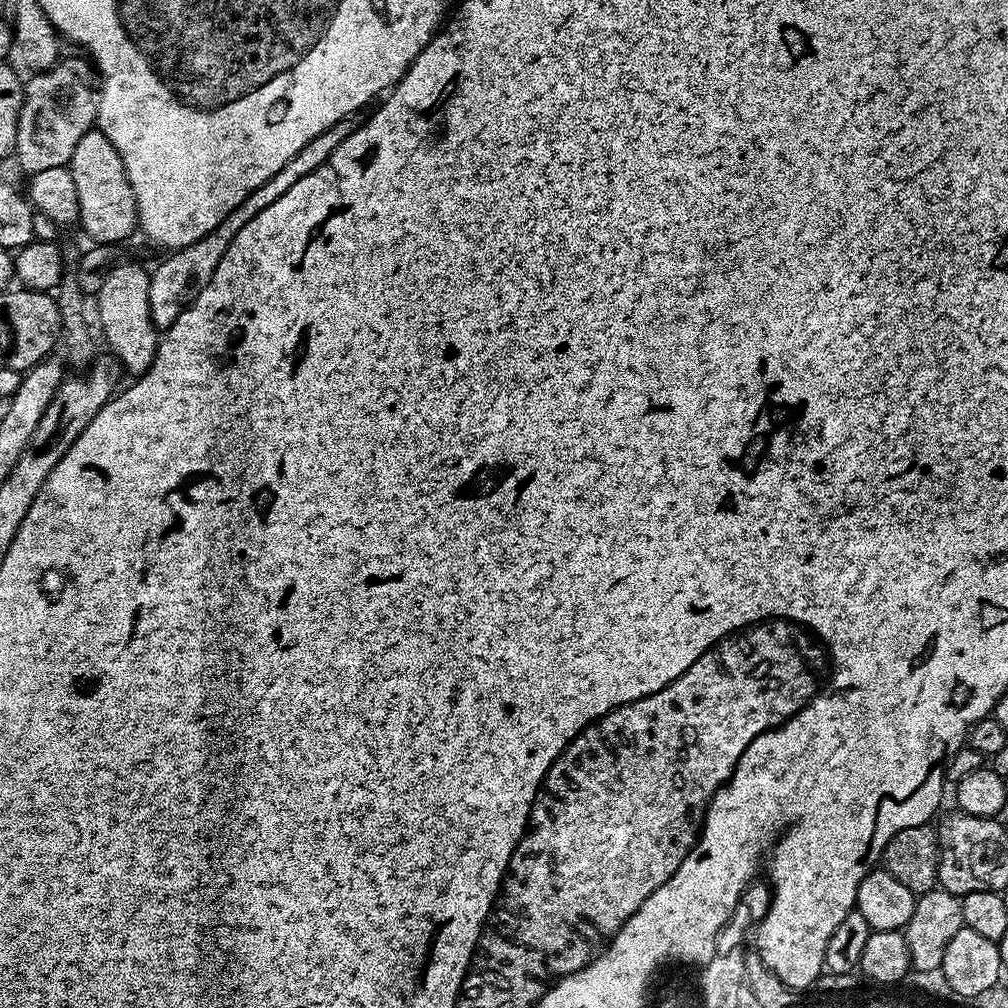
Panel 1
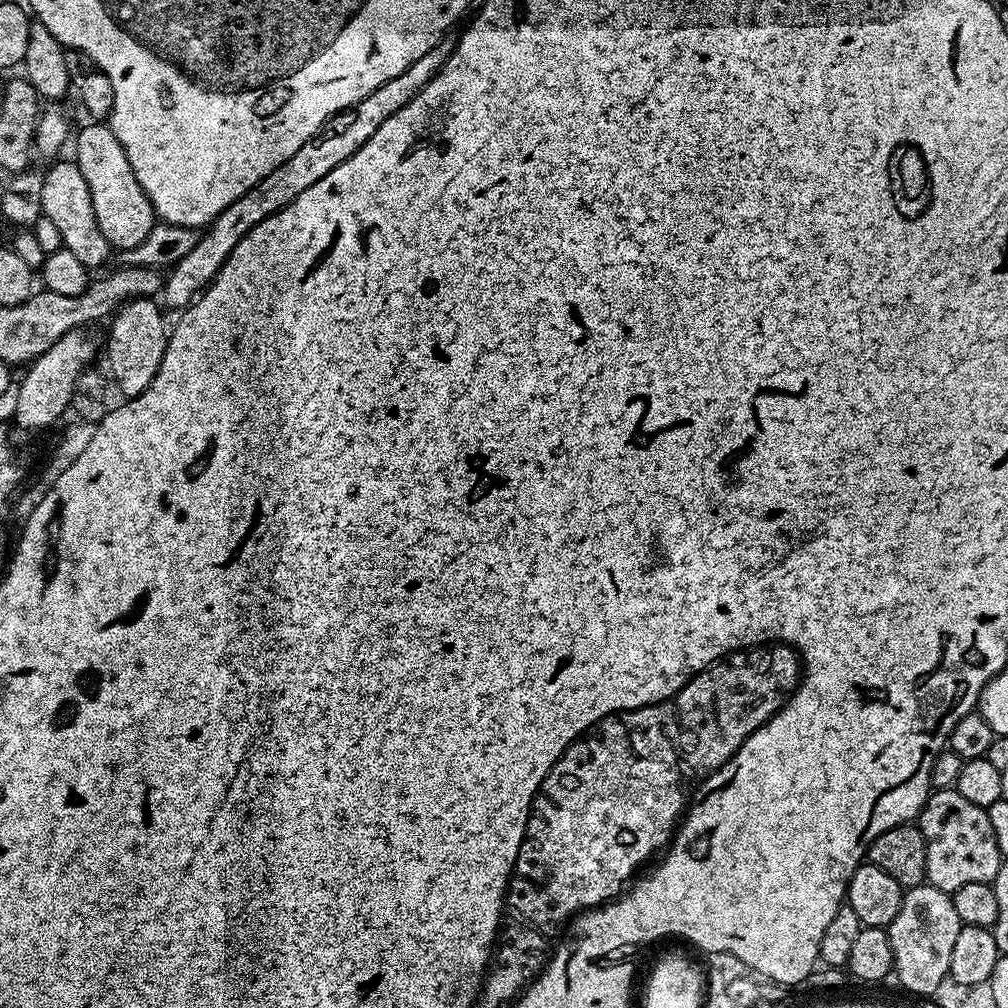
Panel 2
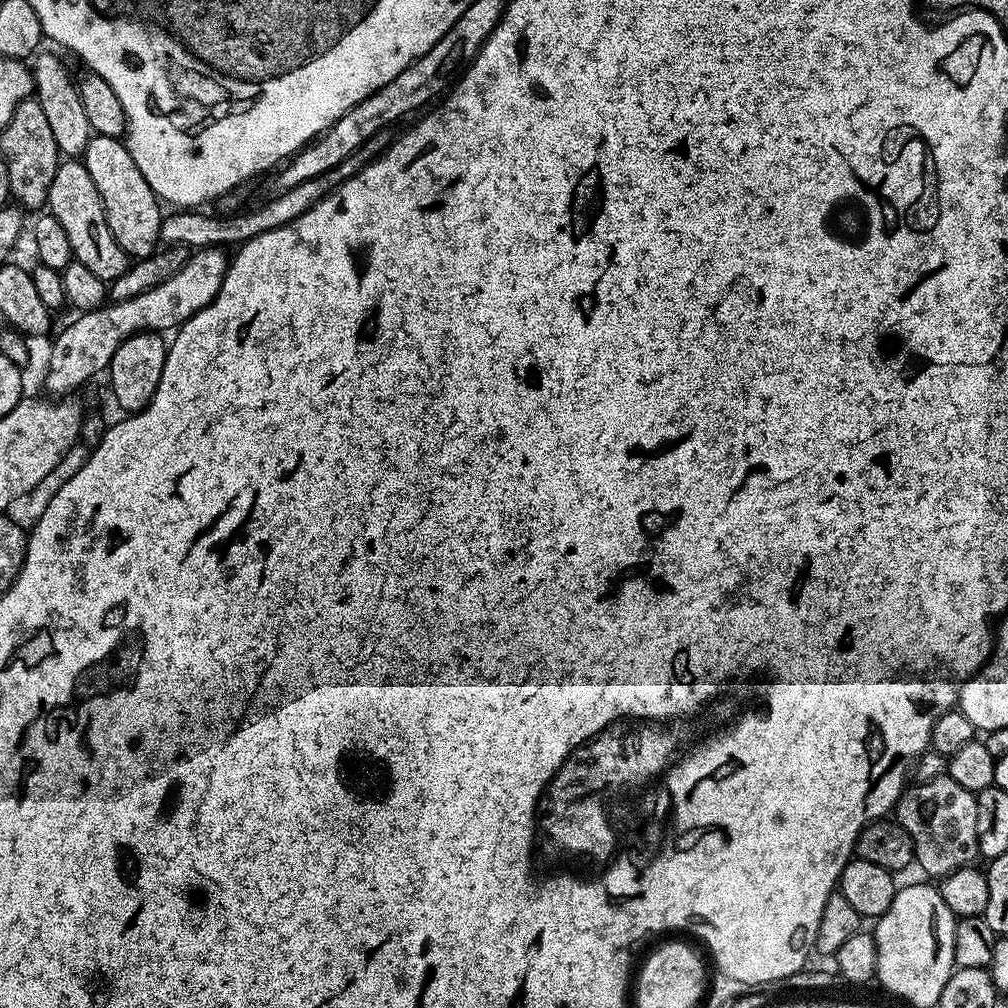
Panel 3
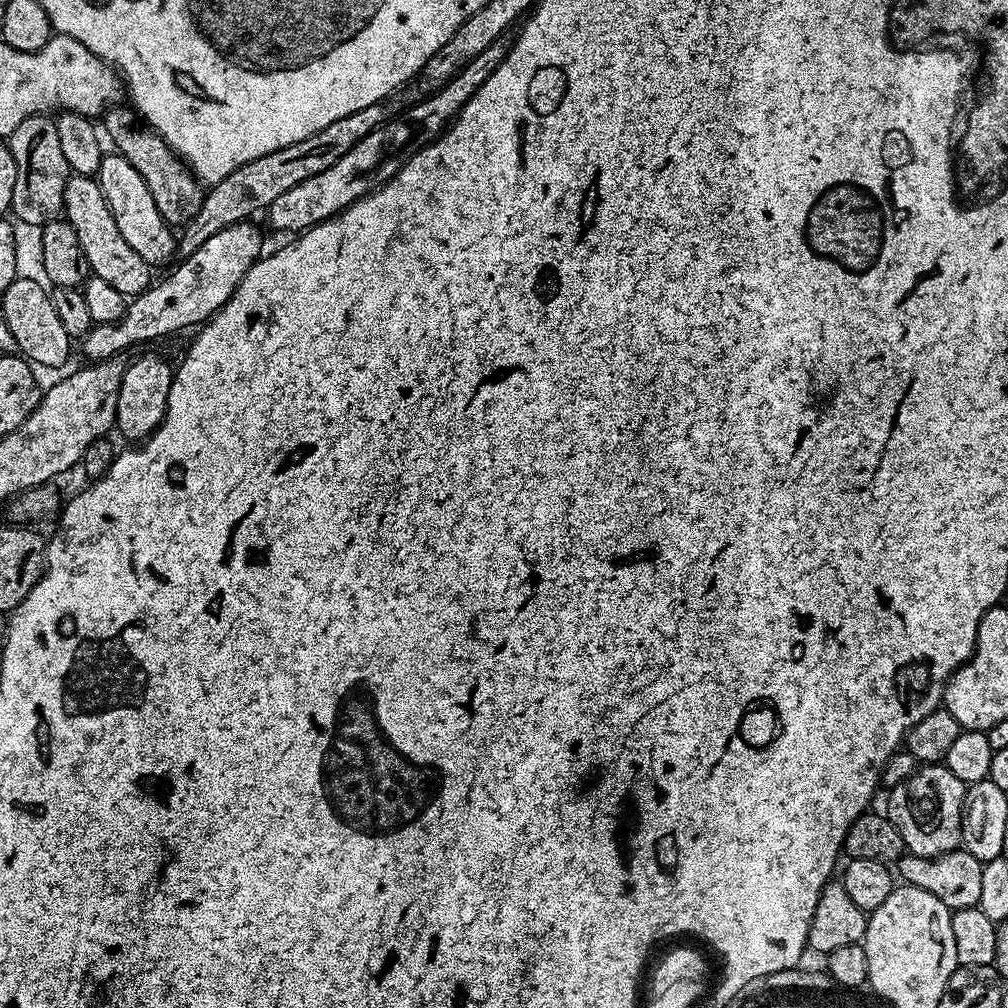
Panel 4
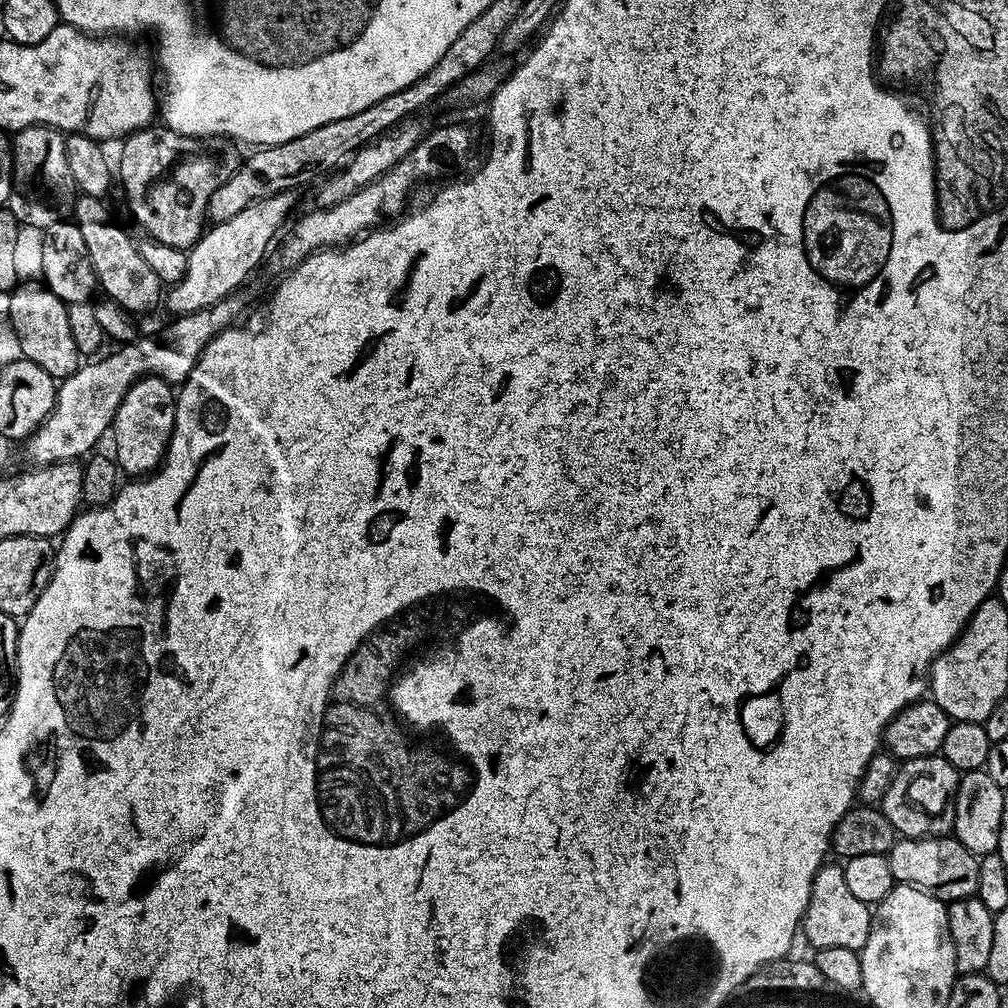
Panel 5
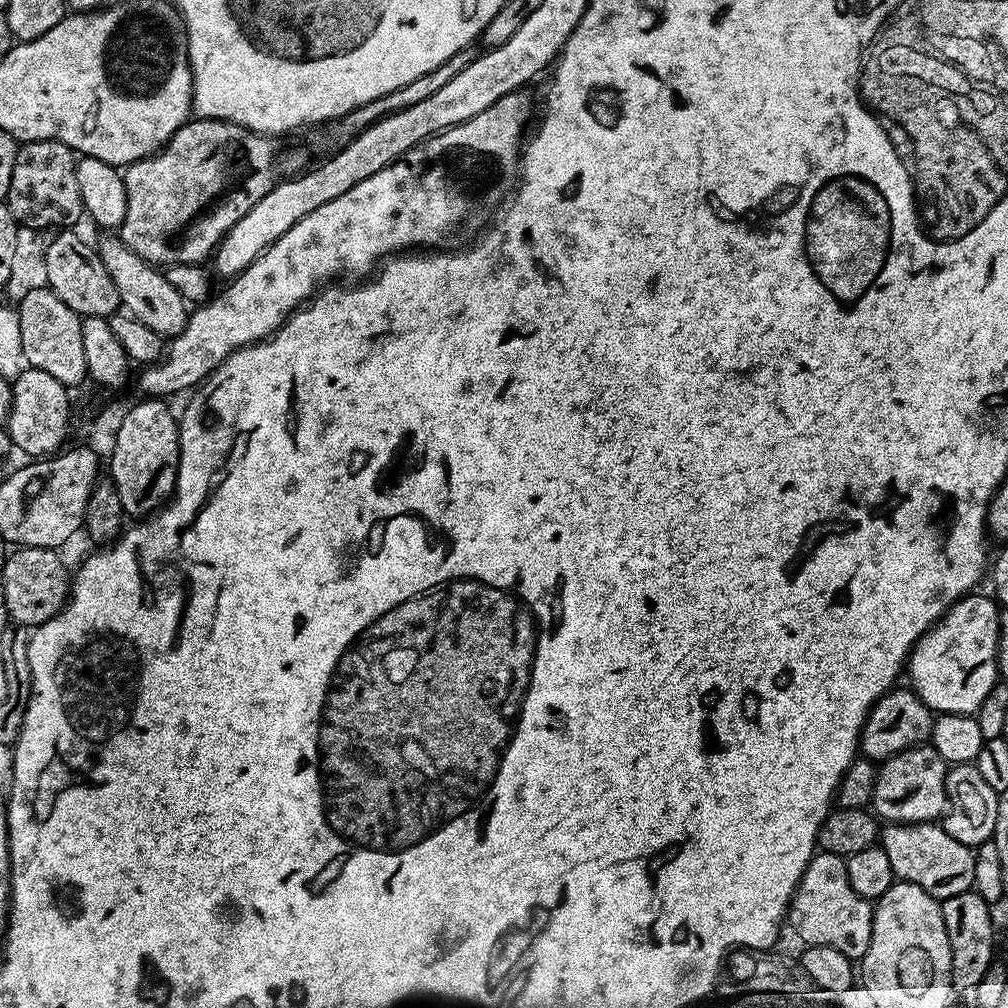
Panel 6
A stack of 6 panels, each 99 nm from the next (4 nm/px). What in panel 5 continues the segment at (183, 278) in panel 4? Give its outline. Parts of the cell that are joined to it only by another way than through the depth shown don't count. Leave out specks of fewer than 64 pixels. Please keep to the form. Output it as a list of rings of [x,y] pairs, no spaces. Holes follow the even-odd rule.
[[[279,192],[246,206],[246,210],[238,210],[238,214],[226,222],[212,224],[188,252],[188,270],[183,280],[171,285],[166,296],[166,308],[168,304],[172,314],[190,316],[233,295],[235,288],[259,266],[272,239],[274,244],[281,235],[280,227],[296,204],[294,197],[292,192]]]

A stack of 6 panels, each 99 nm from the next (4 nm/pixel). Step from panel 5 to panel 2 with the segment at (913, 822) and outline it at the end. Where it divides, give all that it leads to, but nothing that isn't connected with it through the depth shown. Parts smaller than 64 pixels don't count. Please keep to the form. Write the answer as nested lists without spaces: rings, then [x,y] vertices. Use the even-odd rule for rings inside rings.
[[[955,787],[937,788],[931,793],[928,801],[923,801],[918,817],[918,826],[922,830],[922,838],[926,838],[926,880],[938,890],[946,893],[962,890],[969,882],[991,884],[996,879],[1002,859],[998,850],[998,842],[994,842],[994,830],[990,826],[990,818],[986,808],[974,806],[974,802],[962,798]]]

